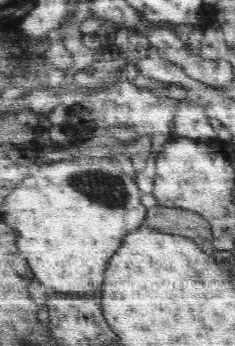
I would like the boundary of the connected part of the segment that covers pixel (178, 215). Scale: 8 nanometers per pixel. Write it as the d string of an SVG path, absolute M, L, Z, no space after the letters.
M157 204L147 210L144 226L167 236L191 238L208 255L217 250L211 226L196 212Z

